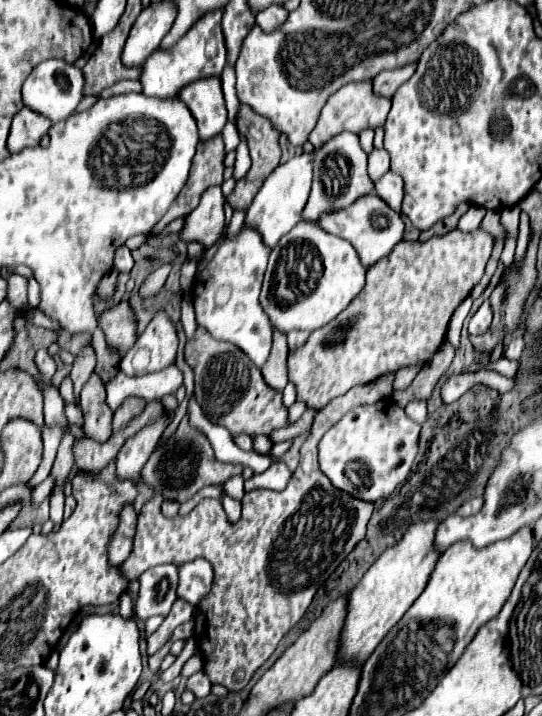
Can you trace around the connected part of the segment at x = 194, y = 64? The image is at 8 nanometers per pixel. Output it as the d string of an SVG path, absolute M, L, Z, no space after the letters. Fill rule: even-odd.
M222 10L204 14L204 20L200 24L192 26L188 30L188 36L176 44L176 48L170 48L170 52L156 50L148 62L142 66L140 84L142 94L154 96L154 98L178 98L180 90L188 86L190 82L220 76L220 72L226 66L226 52L224 52L224 35L221 29Z

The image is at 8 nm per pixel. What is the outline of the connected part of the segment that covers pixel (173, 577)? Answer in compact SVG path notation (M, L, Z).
M160 564L148 568L138 578L140 590L134 604L134 612L140 620L150 616L168 616L170 606L176 600L178 568L174 564Z

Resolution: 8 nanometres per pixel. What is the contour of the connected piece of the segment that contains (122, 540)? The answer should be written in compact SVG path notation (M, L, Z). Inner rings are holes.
M126 504L118 514L116 532L110 536L108 542L108 560L112 566L118 566L122 564L122 560L126 560L128 552L132 550L134 532L136 532L136 512L132 504Z

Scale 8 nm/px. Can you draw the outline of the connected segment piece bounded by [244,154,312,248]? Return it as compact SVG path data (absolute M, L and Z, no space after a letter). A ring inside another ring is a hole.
M300 154L284 164L278 164L274 172L264 180L262 188L258 190L250 208L246 210L244 224L248 228L256 228L262 234L264 244L268 248L274 248L278 240L302 220L302 210L308 200L310 184L312 184L312 154Z

